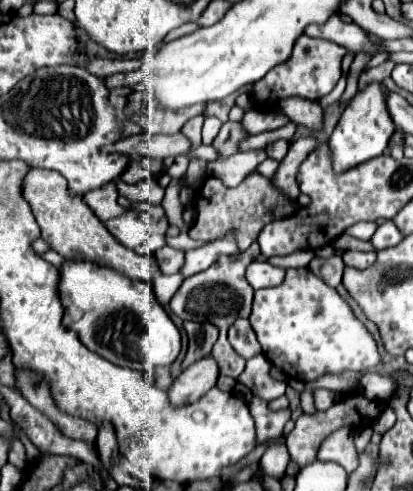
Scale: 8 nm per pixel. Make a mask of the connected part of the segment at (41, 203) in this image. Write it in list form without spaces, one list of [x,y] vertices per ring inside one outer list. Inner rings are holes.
[[[30,168],[22,182],[22,196],[32,206],[32,212],[42,232],[40,238],[50,246],[50,250],[56,250],[60,256],[90,260],[98,266],[108,266],[116,272],[122,272],[132,280],[138,278],[152,282],[154,276],[158,276],[154,256],[140,256],[134,250],[128,250],[126,246],[116,242],[116,238],[112,238],[112,234],[106,230],[106,226],[96,218],[96,214],[86,206],[82,198],[80,202],[76,202],[76,198],[68,198],[68,184],[64,182],[62,174],[42,168]]]

